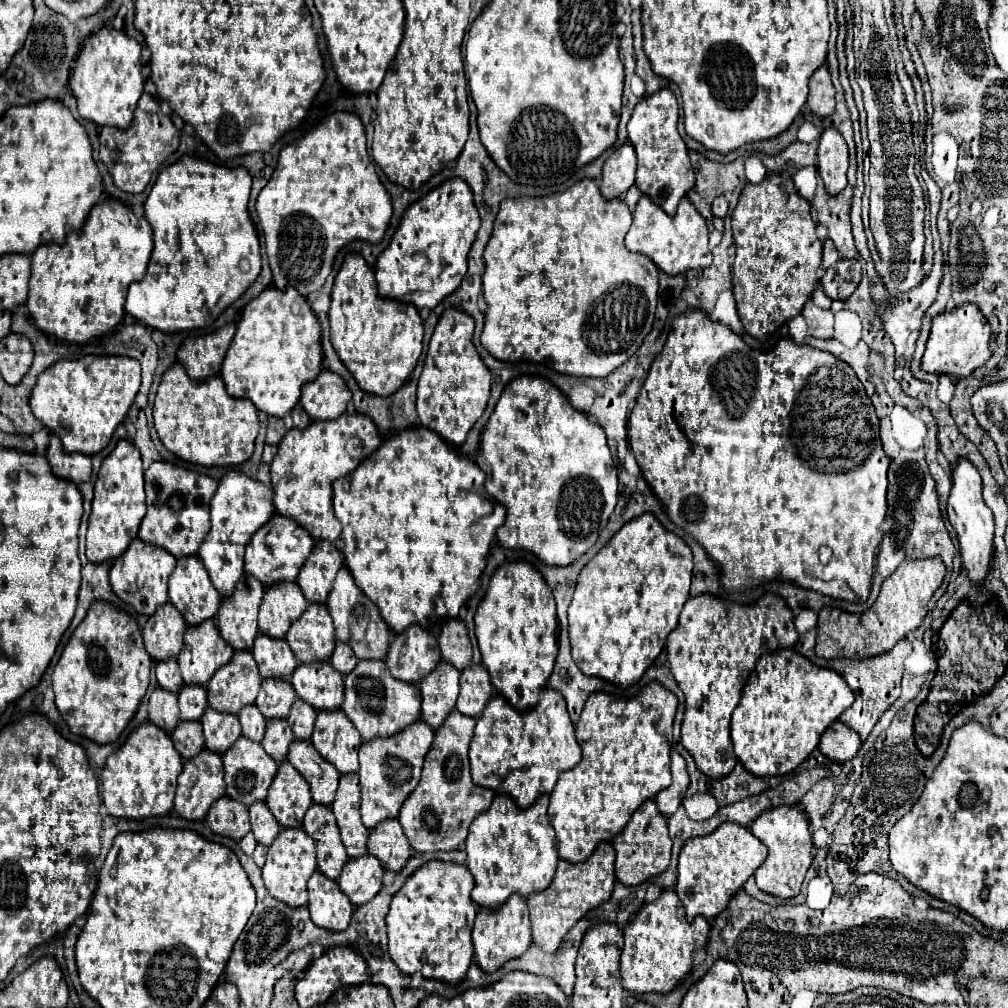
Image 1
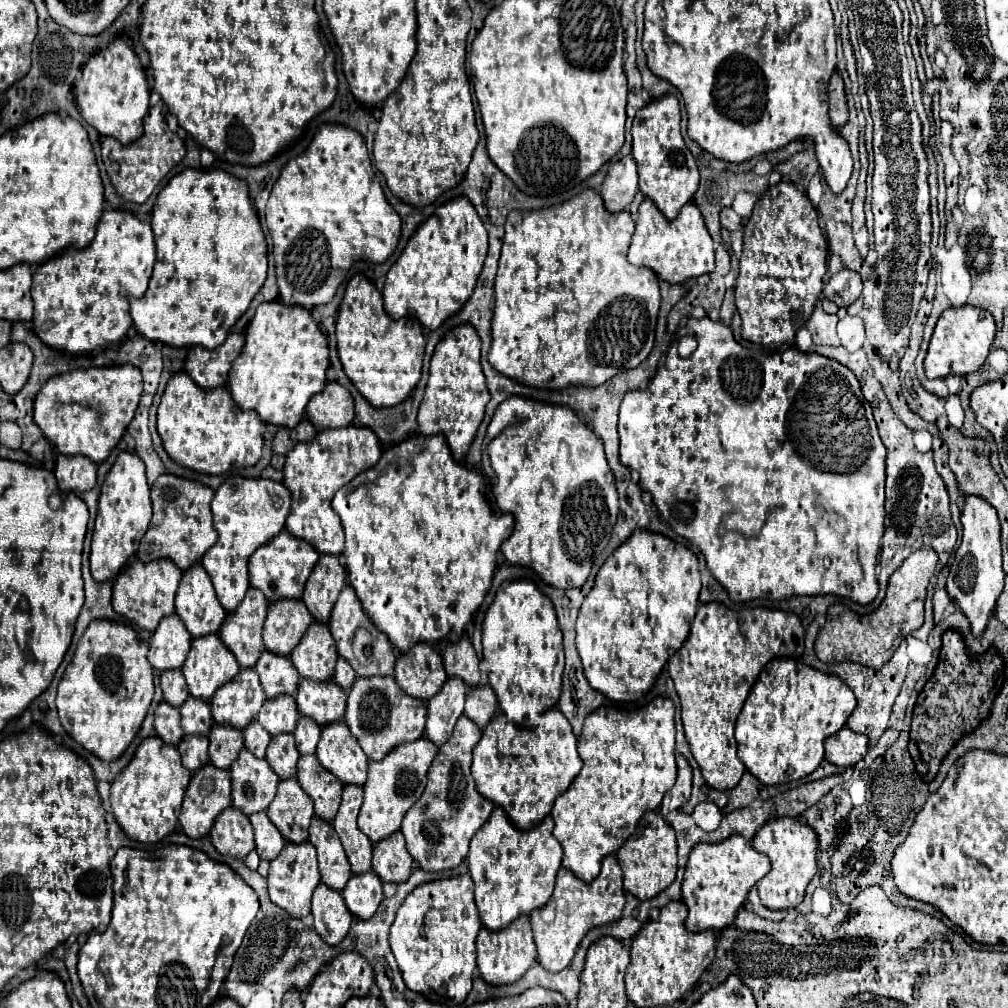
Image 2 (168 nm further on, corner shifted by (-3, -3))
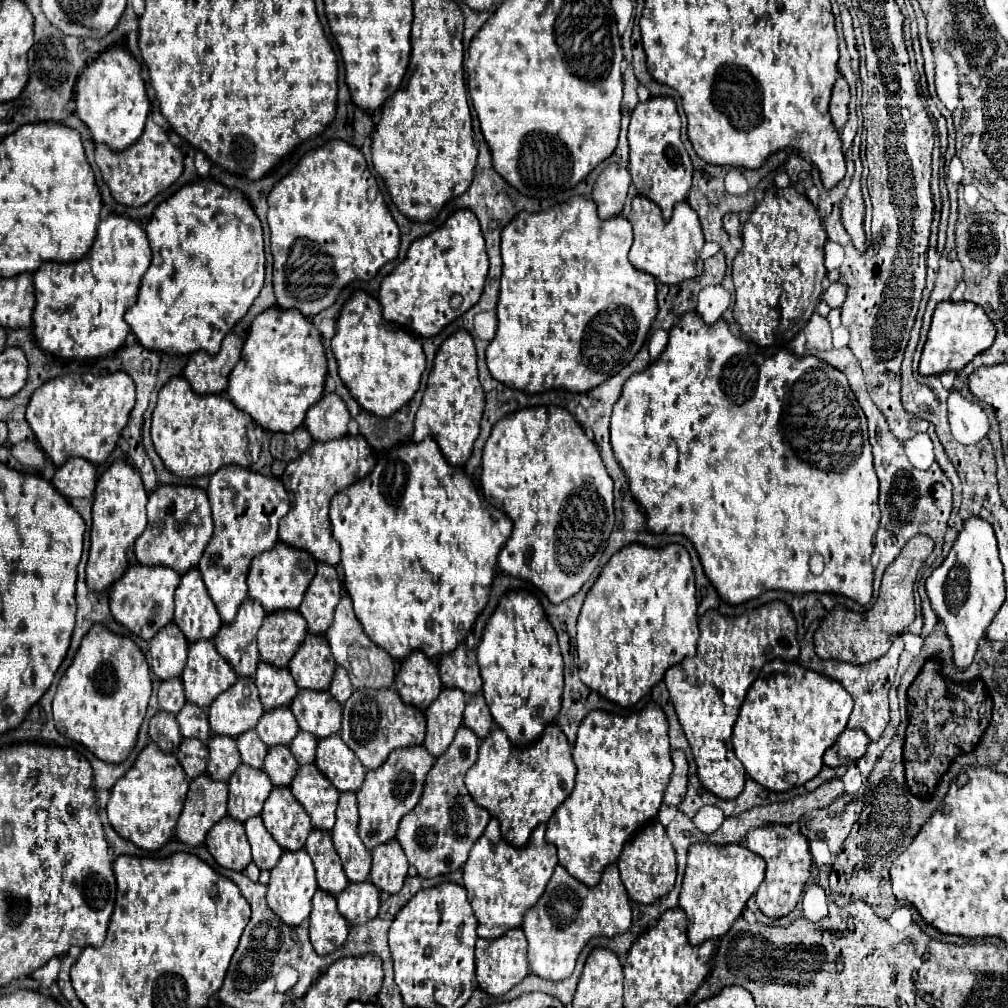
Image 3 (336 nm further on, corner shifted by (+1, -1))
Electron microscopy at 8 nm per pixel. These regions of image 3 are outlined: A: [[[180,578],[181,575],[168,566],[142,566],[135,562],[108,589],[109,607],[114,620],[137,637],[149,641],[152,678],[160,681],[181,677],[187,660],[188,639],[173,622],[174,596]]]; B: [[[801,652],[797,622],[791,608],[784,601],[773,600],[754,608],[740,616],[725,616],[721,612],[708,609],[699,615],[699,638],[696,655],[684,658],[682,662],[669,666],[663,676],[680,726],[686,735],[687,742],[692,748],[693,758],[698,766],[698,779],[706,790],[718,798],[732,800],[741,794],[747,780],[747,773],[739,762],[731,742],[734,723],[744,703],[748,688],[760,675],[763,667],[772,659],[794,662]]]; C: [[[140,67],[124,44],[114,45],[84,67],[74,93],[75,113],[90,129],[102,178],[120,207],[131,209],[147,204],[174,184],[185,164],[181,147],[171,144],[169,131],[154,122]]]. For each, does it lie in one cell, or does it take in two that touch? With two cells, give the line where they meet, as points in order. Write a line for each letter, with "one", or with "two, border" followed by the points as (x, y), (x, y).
A: two, border (172, 621), (164, 625), (149, 641)
B: one
C: two, border (150, 112), (145, 119), (143, 130), (127, 147), (116, 150), (103, 142), (95, 143)

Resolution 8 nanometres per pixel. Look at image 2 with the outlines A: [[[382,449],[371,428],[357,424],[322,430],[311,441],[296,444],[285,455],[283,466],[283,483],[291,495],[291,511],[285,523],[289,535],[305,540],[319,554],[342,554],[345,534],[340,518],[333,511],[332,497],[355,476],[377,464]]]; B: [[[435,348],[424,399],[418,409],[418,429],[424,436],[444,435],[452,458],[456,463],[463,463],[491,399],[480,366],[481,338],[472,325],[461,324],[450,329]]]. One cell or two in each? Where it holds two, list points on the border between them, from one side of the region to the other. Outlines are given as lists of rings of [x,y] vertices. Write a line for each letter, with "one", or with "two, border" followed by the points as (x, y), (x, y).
A: one
B: one

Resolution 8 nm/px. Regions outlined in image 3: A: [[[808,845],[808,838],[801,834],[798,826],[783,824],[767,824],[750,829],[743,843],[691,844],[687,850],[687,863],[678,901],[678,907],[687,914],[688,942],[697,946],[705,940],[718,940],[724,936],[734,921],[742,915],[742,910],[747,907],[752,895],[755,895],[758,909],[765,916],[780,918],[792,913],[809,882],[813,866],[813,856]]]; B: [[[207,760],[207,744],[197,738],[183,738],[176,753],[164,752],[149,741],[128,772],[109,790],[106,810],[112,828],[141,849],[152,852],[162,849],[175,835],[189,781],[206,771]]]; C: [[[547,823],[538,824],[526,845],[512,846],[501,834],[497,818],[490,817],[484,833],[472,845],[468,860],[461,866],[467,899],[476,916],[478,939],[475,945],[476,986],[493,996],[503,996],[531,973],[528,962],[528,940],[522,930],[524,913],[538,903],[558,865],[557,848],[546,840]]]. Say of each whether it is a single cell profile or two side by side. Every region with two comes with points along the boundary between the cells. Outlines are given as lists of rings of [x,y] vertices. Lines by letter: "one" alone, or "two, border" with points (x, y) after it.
A: two, border (744, 842), (751, 851), (757, 853), (765, 861), (764, 877), (757, 886), (755, 894)
B: two, border (175, 753), (175, 757), (189, 780)
C: two, border (521, 927), (511, 927), (492, 939), (479, 937)

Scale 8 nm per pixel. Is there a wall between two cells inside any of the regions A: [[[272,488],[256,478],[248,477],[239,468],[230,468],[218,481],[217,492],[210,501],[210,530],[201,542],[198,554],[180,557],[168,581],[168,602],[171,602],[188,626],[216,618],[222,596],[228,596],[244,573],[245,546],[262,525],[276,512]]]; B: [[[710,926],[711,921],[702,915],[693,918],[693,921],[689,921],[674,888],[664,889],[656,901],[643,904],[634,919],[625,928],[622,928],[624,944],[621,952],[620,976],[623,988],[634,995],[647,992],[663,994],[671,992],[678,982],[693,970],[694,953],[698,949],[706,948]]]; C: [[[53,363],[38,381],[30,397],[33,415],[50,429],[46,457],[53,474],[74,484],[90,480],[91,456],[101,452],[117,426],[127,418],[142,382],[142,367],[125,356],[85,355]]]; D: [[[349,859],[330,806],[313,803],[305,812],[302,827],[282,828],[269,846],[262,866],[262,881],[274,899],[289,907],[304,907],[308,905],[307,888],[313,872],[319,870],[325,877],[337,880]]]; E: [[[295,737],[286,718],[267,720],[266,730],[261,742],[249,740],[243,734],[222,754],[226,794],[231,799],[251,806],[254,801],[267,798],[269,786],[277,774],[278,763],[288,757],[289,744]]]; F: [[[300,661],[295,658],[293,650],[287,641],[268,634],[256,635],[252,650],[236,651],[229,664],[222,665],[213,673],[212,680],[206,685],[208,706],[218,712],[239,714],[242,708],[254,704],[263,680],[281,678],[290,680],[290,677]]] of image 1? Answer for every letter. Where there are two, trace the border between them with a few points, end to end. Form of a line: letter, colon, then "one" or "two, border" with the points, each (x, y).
A: two, border (198, 554), (197, 556), (208, 572), (210, 582), (222, 595)
B: one
C: two, border (51, 433), (60, 440), (60, 443), (68, 451), (79, 450), (90, 456)
D: two, border (302, 827), (304, 832), (313, 841), (317, 869)
E: two, border (260, 742), (262, 748), (277, 763)
F: two, border (252, 650), (257, 671), (264, 679)

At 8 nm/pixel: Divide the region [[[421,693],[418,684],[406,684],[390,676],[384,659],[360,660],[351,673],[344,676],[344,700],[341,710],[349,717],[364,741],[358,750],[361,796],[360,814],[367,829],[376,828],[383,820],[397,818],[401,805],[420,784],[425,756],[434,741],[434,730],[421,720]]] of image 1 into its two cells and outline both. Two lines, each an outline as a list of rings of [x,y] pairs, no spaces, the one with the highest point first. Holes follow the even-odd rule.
[[[384,659],[360,660],[351,673],[344,676],[344,700],[341,710],[349,717],[351,724],[357,728],[364,742],[372,741],[375,737],[389,737],[415,723],[421,717],[421,693],[418,684],[406,684],[390,676]]]
[[[418,719],[415,723],[401,730],[400,733],[395,733],[389,737],[378,736],[372,741],[362,743],[358,750],[359,769],[357,773],[358,777],[360,777],[361,785],[360,814],[367,829],[376,828],[380,822],[388,820],[388,818],[397,818],[401,805],[404,805],[404,801],[408,800],[408,795],[420,784],[424,759],[433,741],[433,728],[430,728],[425,721]]]

